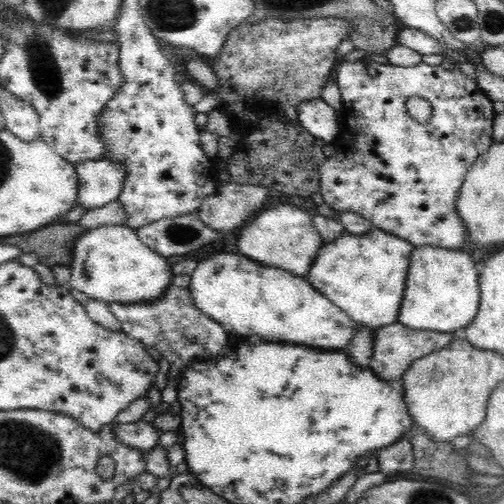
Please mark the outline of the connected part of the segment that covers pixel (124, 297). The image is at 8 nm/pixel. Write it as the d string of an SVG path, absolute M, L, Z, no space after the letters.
M116 224L88 229L86 234L77 236L70 268L70 289L76 288L91 299L106 303L156 302L171 286L175 276L166 257L148 248L138 237L136 229Z

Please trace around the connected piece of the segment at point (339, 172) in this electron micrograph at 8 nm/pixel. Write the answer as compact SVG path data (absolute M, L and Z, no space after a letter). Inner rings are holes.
M372 58L370 64L378 74L372 76L362 60L344 60L333 74L344 101L344 117L340 132L332 142L336 154L320 166L320 193L324 202L338 216L344 212L357 212L374 227L407 240L415 247L456 249L468 245L467 228L457 215L456 199L468 169L495 141L493 122L497 113L492 100L476 81L457 68L444 69L424 61L411 67L396 66L378 58ZM410 96L424 98L432 105L432 115L425 123L408 114L406 98Z

